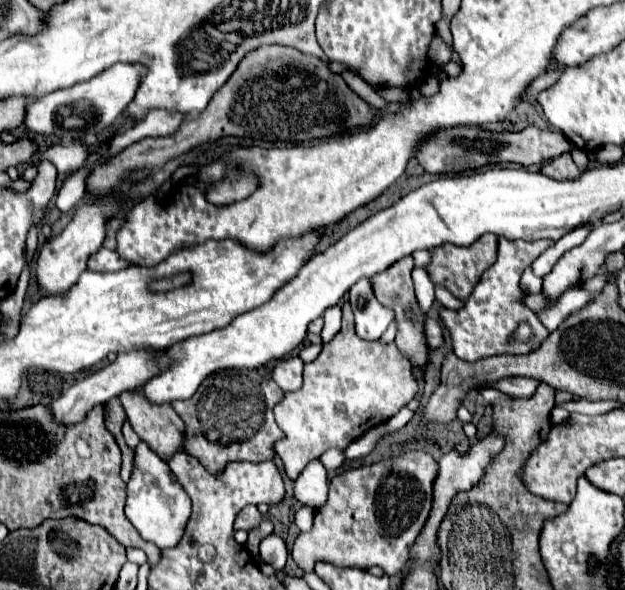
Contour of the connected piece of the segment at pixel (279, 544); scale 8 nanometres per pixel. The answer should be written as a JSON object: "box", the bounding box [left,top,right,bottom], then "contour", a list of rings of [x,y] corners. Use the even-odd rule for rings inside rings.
{"box":[260,535,288,573],"contour":[[[268,535],[266,539],[262,539],[260,543],[260,559],[268,565],[272,565],[272,569],[278,573],[284,569],[286,559],[288,559],[288,551],[286,551],[286,543],[282,541],[282,537],[278,535]]]}

